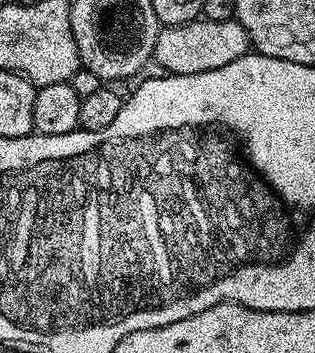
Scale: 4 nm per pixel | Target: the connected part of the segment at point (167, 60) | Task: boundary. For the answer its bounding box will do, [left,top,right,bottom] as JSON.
[152,17,250,75]

